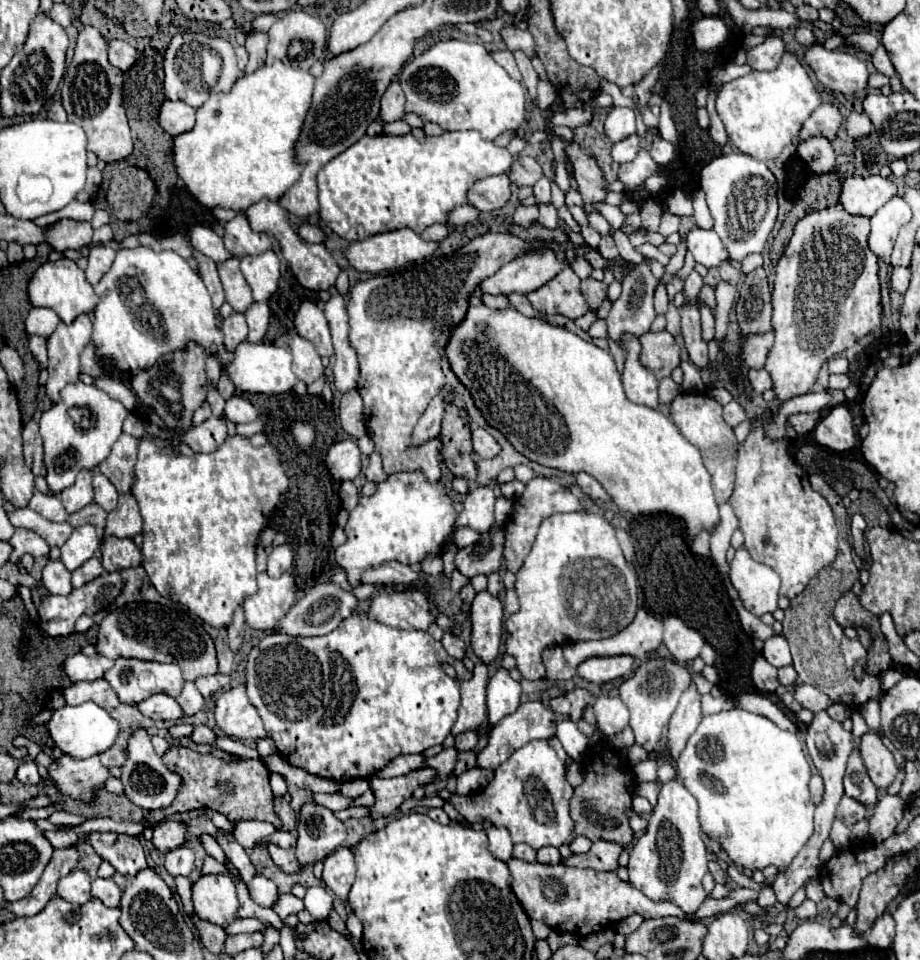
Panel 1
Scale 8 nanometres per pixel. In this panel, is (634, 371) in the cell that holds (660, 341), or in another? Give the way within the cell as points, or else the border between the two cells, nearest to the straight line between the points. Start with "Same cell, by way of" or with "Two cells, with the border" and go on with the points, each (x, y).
Two cells, with the border (639, 337), (639, 341), (641, 344), (641, 352), (639, 353), (640, 364), (642, 364), (642, 366), (645, 366), (646, 368), (649, 368), (659, 381)

